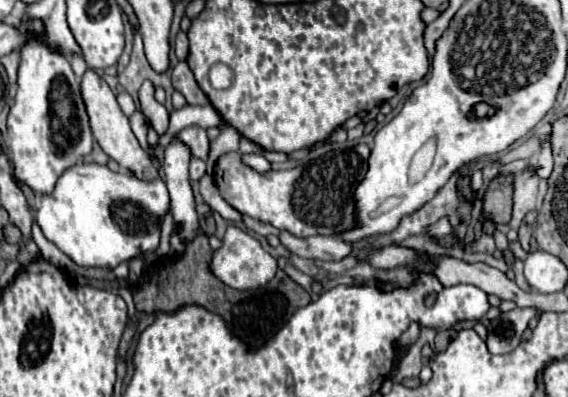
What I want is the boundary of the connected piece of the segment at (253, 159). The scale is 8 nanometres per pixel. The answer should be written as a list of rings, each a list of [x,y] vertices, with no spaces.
[[[241,154],[243,158],[243,164],[257,170],[257,172],[267,172],[271,170],[271,164],[261,156],[261,154]]]

